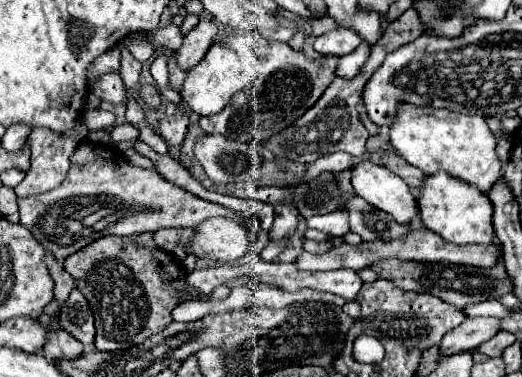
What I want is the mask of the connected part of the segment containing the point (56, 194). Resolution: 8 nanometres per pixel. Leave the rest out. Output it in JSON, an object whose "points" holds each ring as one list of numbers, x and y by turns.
{"points":[[81,142,69,158,71,166,65,180,47,194,17,198,19,222,51,252,59,262,95,242,101,236,131,236,139,232,155,232,159,228,195,228,211,216,231,218,245,224,251,236,259,232,259,224,243,220,221,204,201,200,199,196,167,182,155,170,143,170,129,164,123,154,111,146]]}

